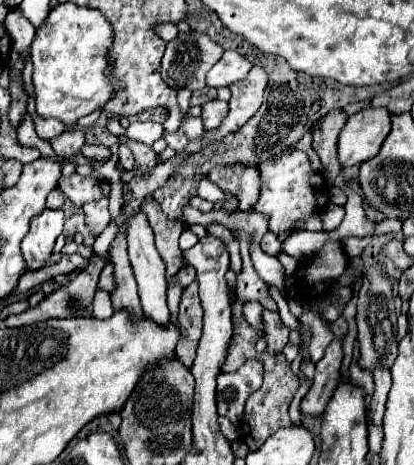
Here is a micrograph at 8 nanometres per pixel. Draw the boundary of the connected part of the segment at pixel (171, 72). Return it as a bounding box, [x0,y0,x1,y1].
[162,31,224,89]

